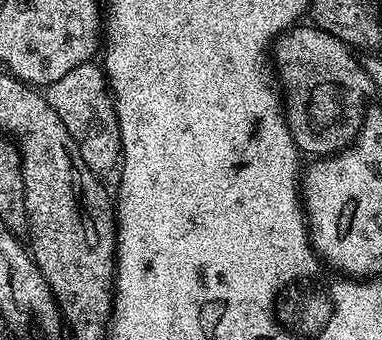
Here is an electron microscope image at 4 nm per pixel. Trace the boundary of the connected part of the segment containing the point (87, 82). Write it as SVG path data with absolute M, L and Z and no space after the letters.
M89 62L82 66L74 66L58 82L47 85L48 105L62 118L62 126L70 130L78 150L82 154L82 162L90 166L97 174L105 174L117 167L122 159L120 151L120 127L116 121L116 106L112 103L112 90L108 87L108 78L99 63Z

